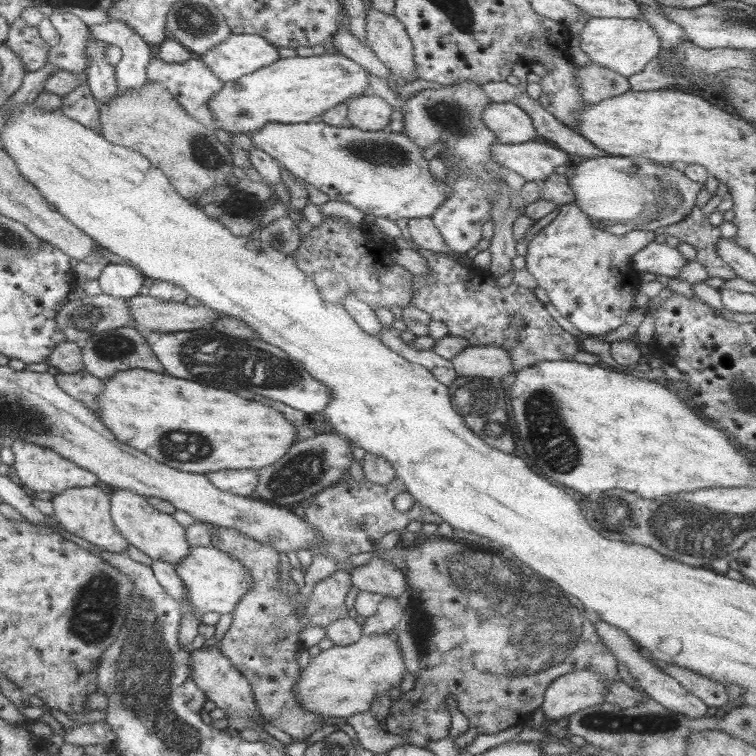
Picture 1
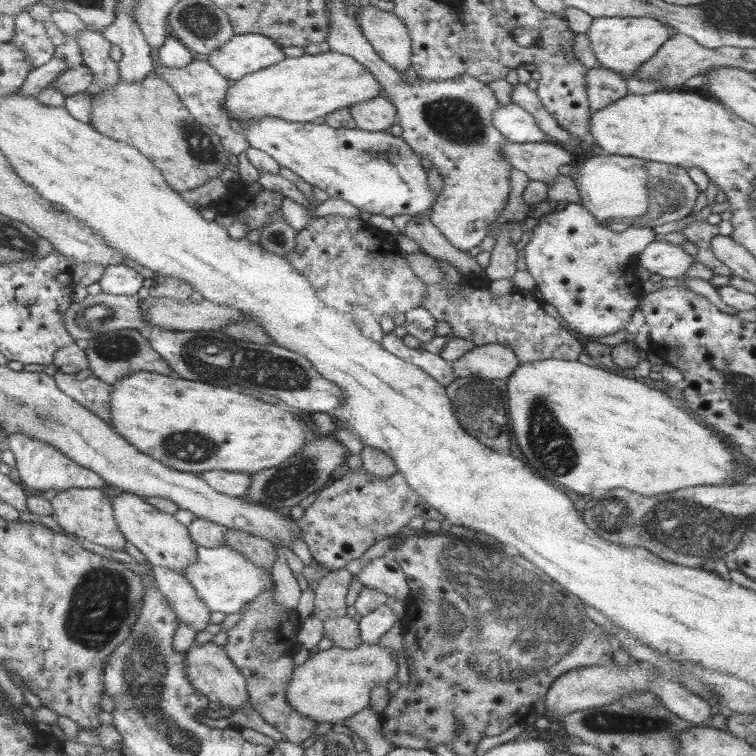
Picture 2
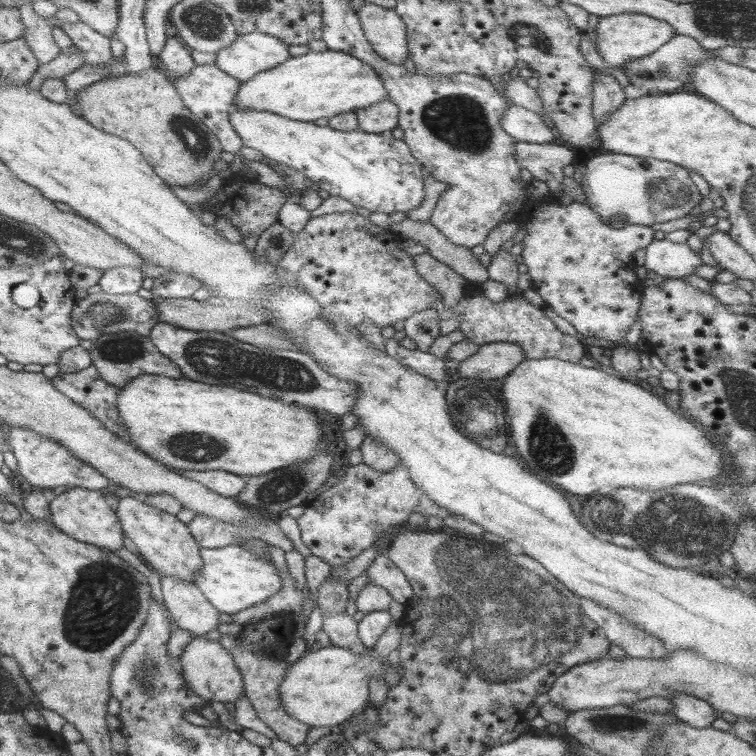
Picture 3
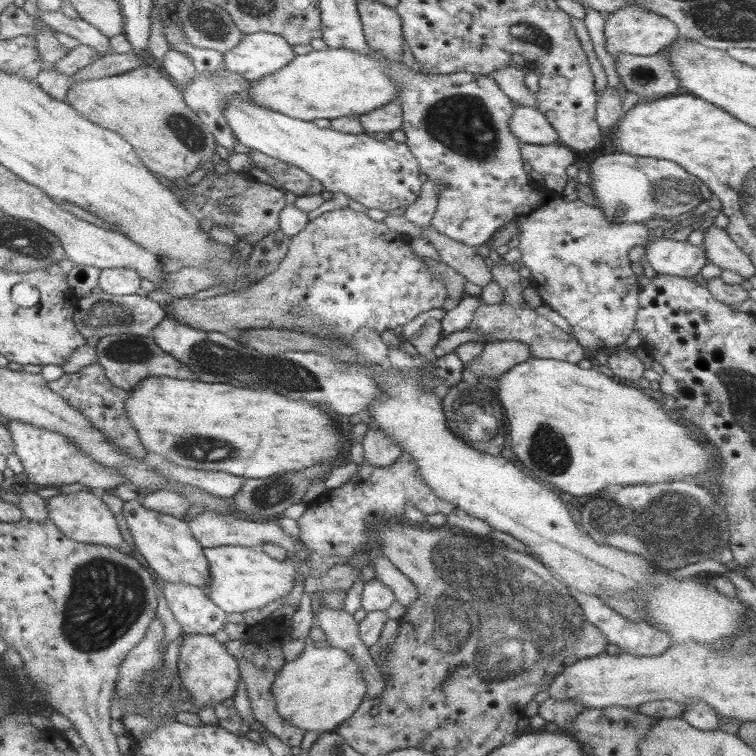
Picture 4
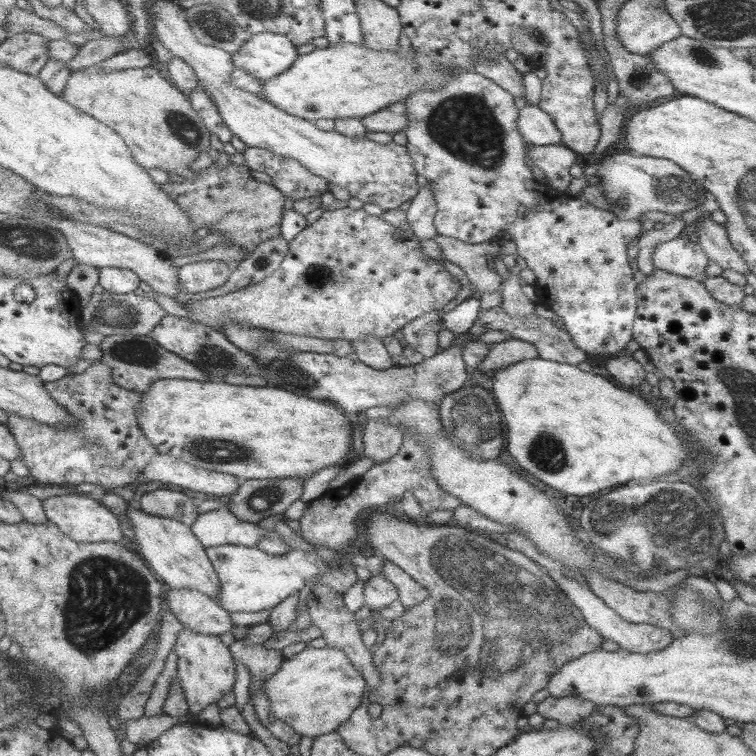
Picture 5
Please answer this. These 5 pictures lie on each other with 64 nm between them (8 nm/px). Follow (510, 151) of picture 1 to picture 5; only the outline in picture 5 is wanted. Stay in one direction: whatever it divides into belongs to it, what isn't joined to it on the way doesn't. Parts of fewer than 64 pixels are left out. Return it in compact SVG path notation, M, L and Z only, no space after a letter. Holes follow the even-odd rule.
M562 144L534 145L527 152L527 156L532 158L534 168L540 178L551 188L560 192L568 189L573 178L570 175L570 166L575 163L577 155Z

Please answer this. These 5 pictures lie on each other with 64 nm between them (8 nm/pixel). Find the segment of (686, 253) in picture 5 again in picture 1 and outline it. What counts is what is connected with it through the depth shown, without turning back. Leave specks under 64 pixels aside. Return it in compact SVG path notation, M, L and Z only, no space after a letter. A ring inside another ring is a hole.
M649 242L642 250L631 256L633 267L640 273L652 272L652 274L678 277L680 268L687 264L686 258L677 248L668 243Z

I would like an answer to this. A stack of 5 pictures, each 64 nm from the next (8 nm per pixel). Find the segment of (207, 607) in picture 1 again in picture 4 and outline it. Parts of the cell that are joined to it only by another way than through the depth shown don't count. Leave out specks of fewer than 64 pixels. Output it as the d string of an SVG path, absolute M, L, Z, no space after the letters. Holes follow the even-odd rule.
M245 546L203 547L203 553L209 562L211 572L211 582L207 584L207 588L204 588L204 592L225 613L242 613L264 608L273 600L287 596L295 585L297 570L306 567L304 561L295 563L288 556L279 561L260 549Z

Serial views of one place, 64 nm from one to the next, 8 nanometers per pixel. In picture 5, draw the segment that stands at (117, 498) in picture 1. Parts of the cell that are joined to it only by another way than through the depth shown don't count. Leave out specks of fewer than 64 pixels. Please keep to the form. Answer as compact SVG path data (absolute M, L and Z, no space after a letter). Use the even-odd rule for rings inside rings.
M135 500L130 502L126 514L132 520L140 555L147 566L166 588L193 588L216 601L219 595L219 578L206 554L206 547L195 538L190 527L174 518L146 514Z

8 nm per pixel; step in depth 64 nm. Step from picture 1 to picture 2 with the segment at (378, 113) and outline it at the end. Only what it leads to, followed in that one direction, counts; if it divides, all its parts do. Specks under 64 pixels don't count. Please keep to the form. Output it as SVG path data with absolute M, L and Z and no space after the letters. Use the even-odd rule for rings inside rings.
M382 94L372 100L367 100L366 102L357 102L348 109L356 123L355 128L368 132L388 131L397 119L396 107L388 100L388 98L386 98L386 96L382 96Z

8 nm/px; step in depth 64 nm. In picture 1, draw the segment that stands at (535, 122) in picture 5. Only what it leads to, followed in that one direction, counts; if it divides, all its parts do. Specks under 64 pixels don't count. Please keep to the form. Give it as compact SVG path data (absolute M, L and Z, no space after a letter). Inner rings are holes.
M491 101L483 112L483 121L502 144L522 144L540 140L528 113L512 101Z

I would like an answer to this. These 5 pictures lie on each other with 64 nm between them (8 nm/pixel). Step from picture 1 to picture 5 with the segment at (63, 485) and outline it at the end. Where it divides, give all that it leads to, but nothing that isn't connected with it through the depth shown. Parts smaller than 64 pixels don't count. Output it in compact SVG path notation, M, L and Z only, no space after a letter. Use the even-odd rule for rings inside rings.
M102 360L92 362L84 373L68 372L65 377L43 385L48 395L78 421L80 428L46 426L9 414L6 427L37 484L90 482L109 490L140 479L145 465L157 454L156 447L148 443L136 420L136 407L142 401L140 393L118 386L113 381L112 369Z

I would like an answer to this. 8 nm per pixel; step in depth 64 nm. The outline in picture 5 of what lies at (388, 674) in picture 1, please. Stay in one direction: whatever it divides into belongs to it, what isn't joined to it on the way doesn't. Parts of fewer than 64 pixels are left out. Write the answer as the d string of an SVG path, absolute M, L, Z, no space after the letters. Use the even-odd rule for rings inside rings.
M307 646L293 657L284 658L278 672L263 687L270 699L272 714L276 718L288 723L301 736L315 738L336 731L344 721L350 719L352 711L361 703L365 685L363 677L355 670L343 650Z

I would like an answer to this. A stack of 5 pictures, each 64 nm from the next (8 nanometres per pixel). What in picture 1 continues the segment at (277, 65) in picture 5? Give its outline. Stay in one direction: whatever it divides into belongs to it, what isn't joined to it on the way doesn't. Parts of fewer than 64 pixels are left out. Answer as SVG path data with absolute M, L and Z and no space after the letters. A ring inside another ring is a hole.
M236 32L198 59L222 82L228 82L271 66L280 56L277 47L264 37Z

